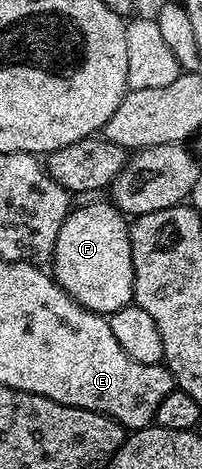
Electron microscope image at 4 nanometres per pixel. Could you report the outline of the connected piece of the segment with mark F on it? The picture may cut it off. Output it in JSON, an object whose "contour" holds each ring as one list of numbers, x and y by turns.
{"contour":[[104,202,70,210,53,246,51,274,76,303,108,317,133,303,133,262,130,220,112,202]]}

